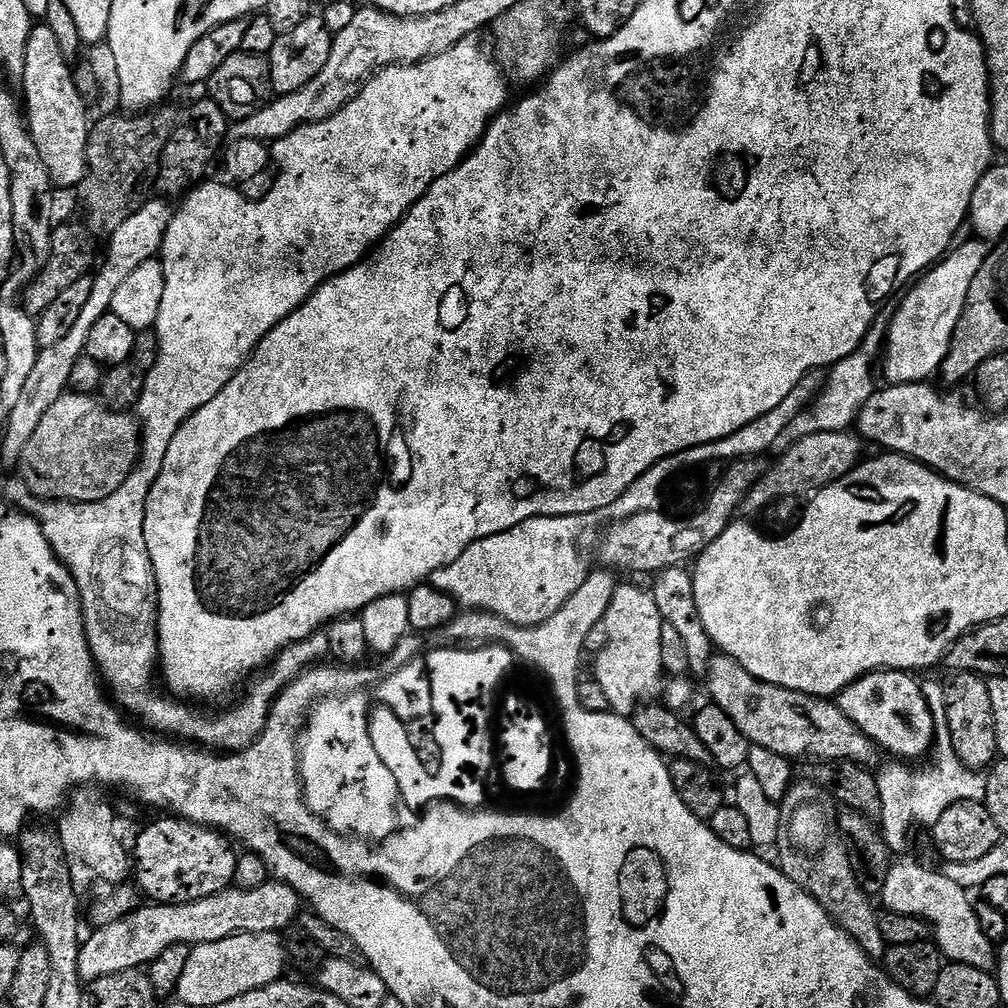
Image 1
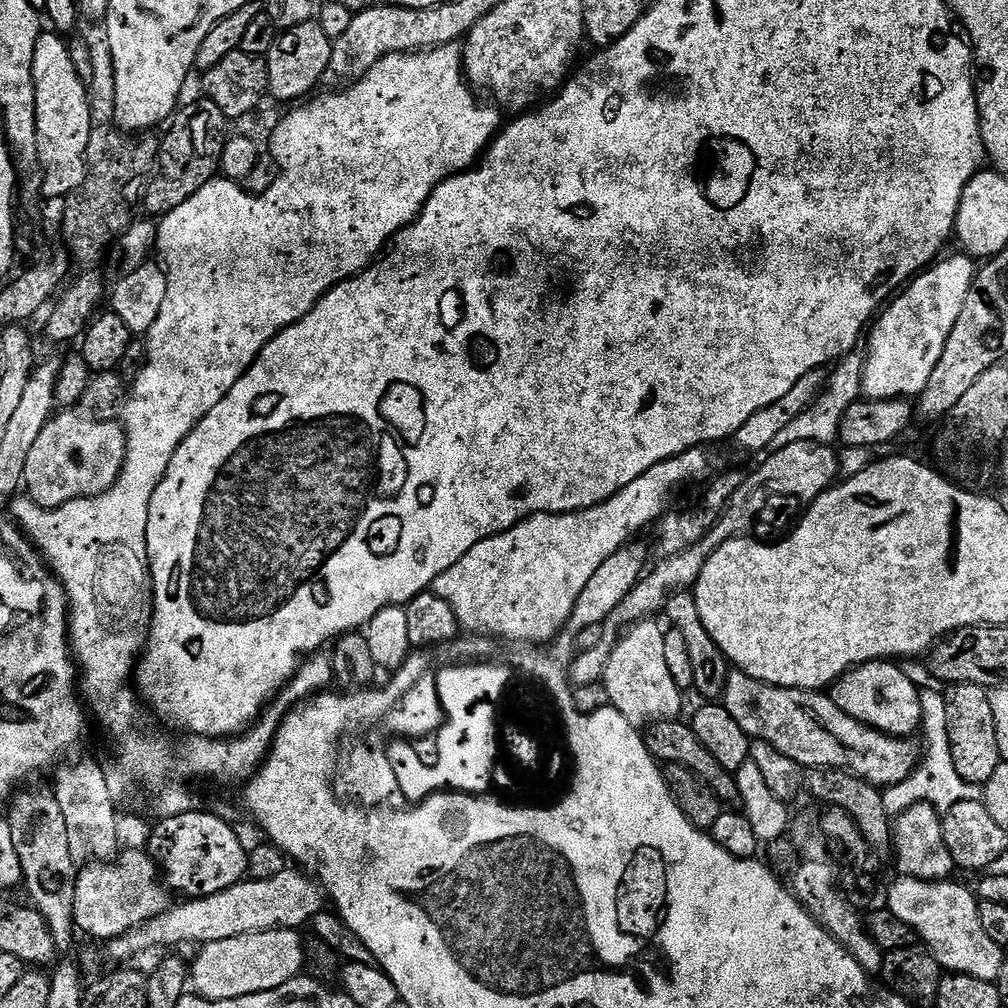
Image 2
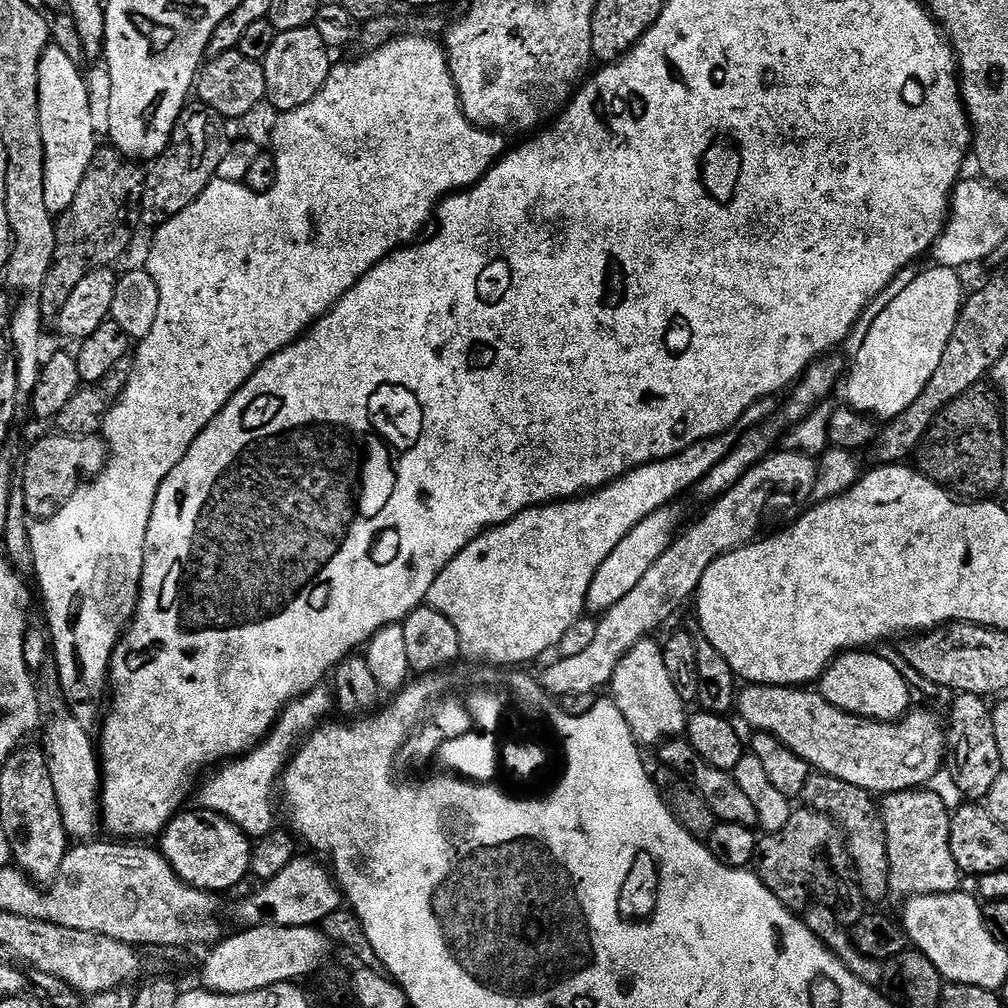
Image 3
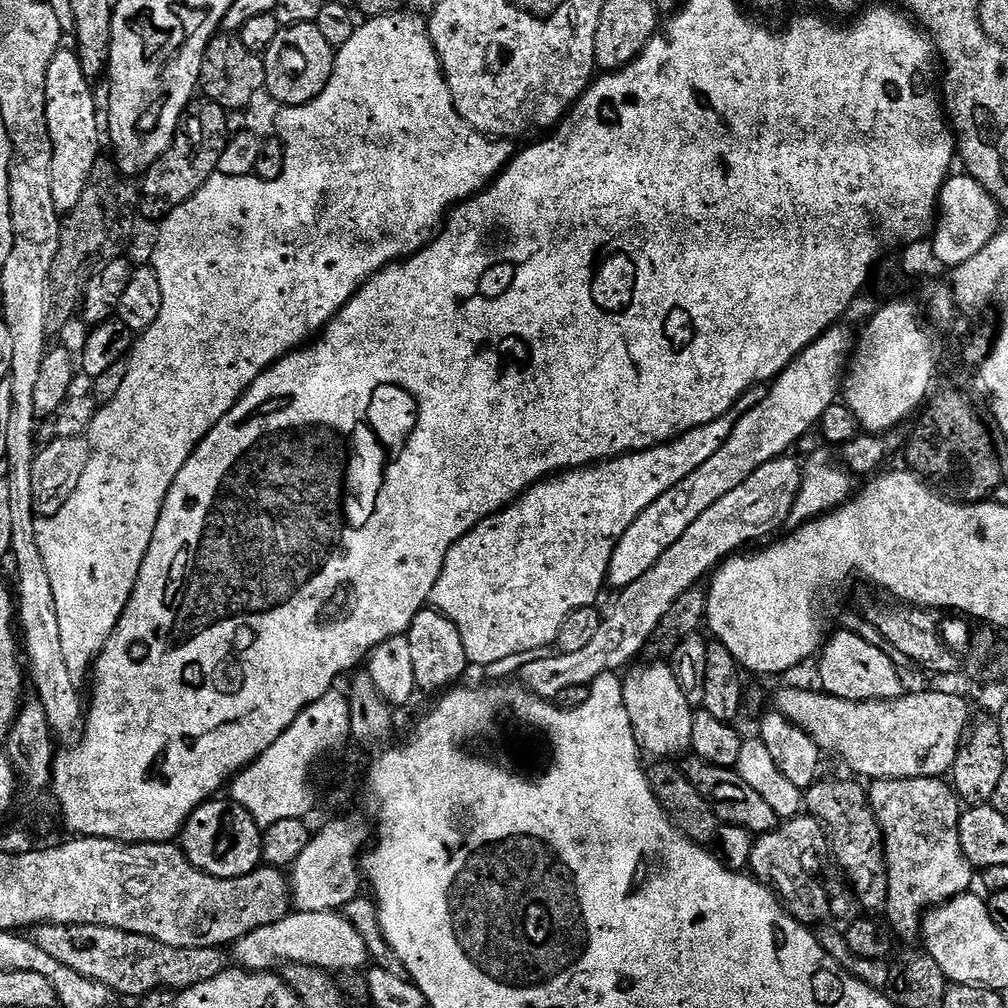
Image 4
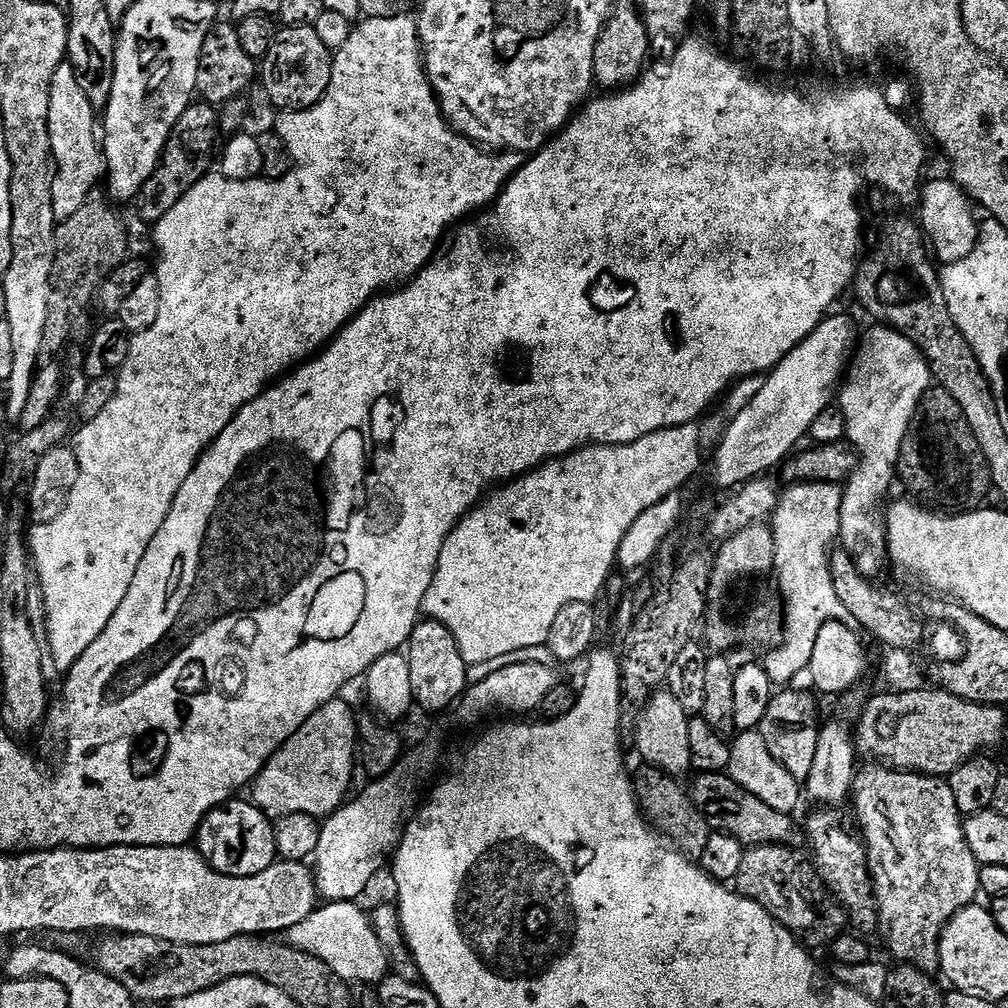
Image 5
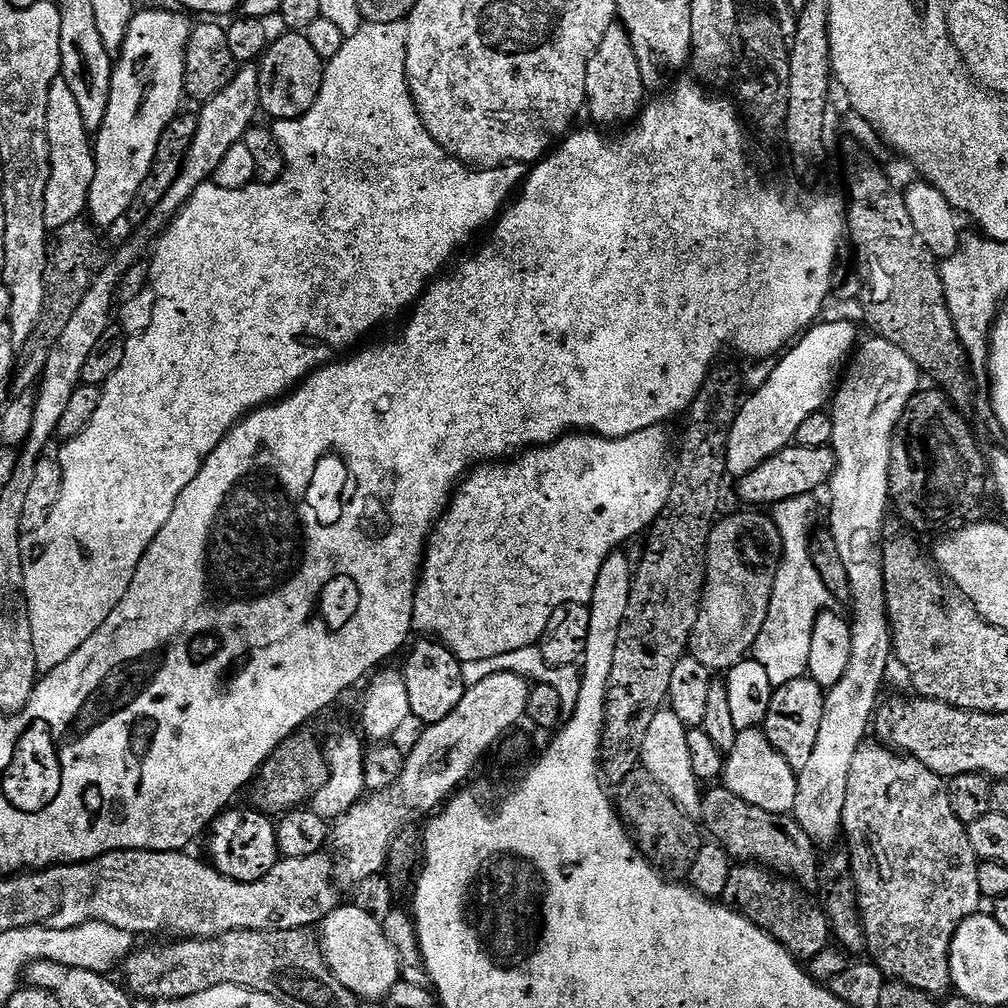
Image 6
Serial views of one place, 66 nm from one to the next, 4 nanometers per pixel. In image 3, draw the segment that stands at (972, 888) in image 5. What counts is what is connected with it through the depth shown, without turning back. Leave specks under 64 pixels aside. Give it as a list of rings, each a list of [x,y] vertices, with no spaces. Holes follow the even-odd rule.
[[[929,790],[887,793],[880,804],[880,816],[888,838],[888,887],[893,897],[954,892],[961,887],[962,873],[950,850],[952,812],[938,794]]]

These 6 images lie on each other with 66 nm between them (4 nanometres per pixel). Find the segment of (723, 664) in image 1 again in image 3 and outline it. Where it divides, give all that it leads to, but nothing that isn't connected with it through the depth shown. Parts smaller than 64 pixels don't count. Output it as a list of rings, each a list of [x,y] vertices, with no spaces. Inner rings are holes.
[[[748,684],[739,689],[734,705],[735,711],[756,732],[769,732],[777,736],[787,748],[794,750],[815,771],[842,779],[851,785],[873,794],[910,792],[927,785],[946,762],[946,728],[932,712],[909,711],[895,722],[867,720],[853,716],[826,702],[819,691],[804,686],[781,686],[779,684]]]

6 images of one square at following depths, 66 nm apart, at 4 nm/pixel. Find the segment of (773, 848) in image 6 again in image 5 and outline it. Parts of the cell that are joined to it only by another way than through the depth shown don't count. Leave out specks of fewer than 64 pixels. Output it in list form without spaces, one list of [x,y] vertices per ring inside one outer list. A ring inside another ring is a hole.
[[[702,772],[693,777],[690,795],[698,811],[708,820],[709,829],[729,832],[745,846],[787,845],[791,841],[788,839],[796,832],[796,824],[791,815],[774,810],[724,772]]]

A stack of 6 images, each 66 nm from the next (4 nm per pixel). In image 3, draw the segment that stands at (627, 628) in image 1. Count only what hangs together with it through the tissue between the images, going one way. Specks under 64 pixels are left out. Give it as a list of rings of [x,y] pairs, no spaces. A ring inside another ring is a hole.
[[[652,638],[639,640],[626,658],[618,662],[618,670],[614,670],[610,685],[611,699],[616,701],[618,710],[622,710],[622,718],[626,718],[632,736],[641,746],[656,746],[669,738],[679,737],[689,718],[689,713],[684,712],[686,703],[679,696],[672,671],[664,661],[663,647],[654,641]]]

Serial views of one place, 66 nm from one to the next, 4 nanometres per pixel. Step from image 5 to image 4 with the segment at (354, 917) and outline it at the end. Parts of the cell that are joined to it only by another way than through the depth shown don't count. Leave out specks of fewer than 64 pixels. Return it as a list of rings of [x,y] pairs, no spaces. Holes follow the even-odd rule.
[[[293,911],[270,926],[262,926],[236,941],[236,960],[241,969],[250,973],[264,974],[275,964],[305,964],[322,968],[329,974],[360,970],[369,963],[367,943],[347,917],[339,911],[306,913]]]

